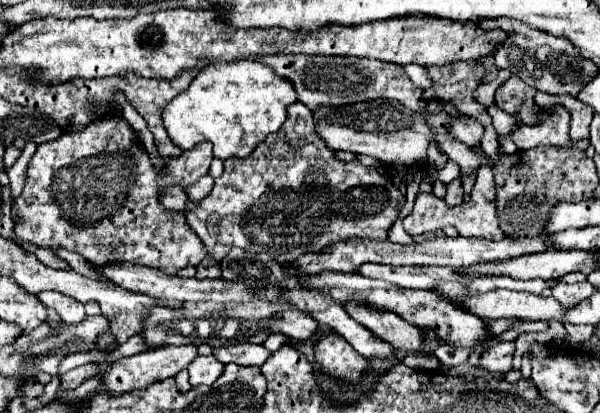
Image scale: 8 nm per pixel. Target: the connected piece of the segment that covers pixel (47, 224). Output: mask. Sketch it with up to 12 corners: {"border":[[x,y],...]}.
{"border":[[122,116],[40,144],[18,238],[166,274],[208,256]]}

